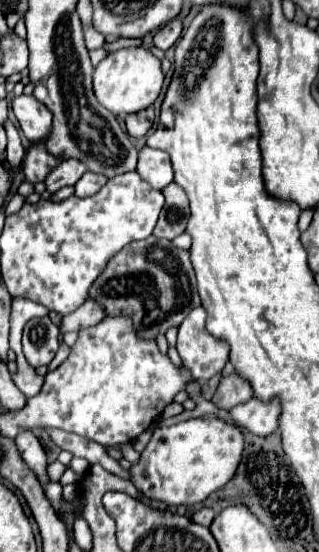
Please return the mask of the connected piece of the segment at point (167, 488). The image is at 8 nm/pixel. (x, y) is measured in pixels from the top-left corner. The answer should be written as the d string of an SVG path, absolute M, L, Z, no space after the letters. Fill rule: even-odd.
M191 418L173 426L161 426L153 432L139 462L131 466L131 482L149 500L163 502L167 506L197 506L203 504L213 492L221 490L233 478L243 446L245 442L241 430L219 418Z

